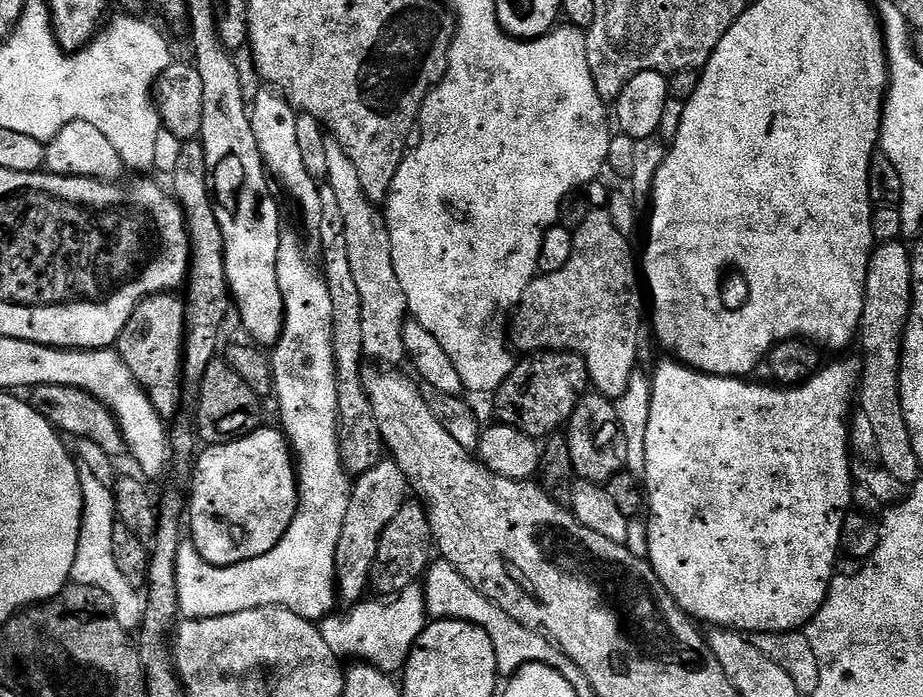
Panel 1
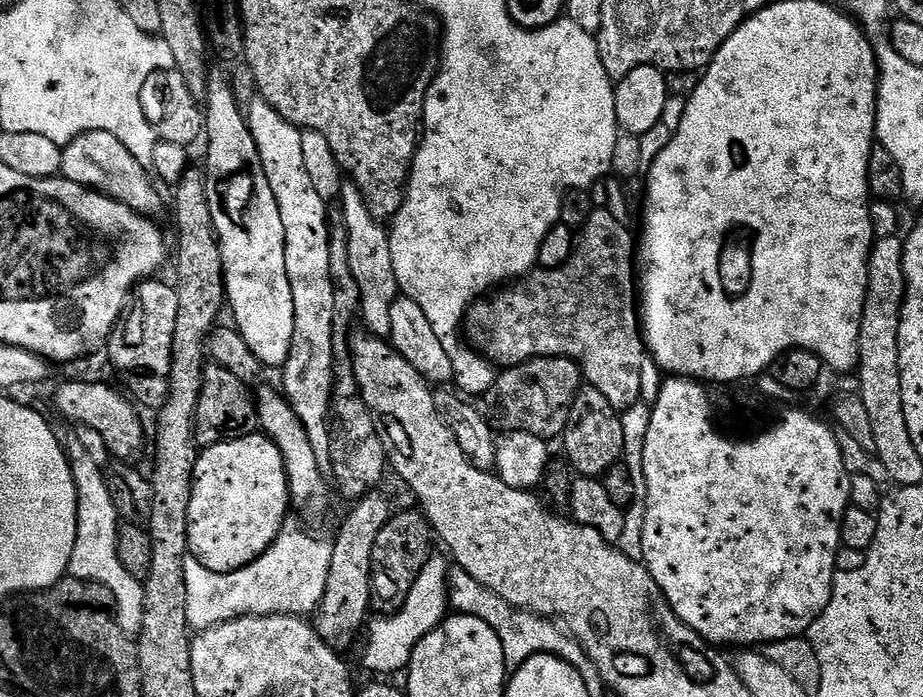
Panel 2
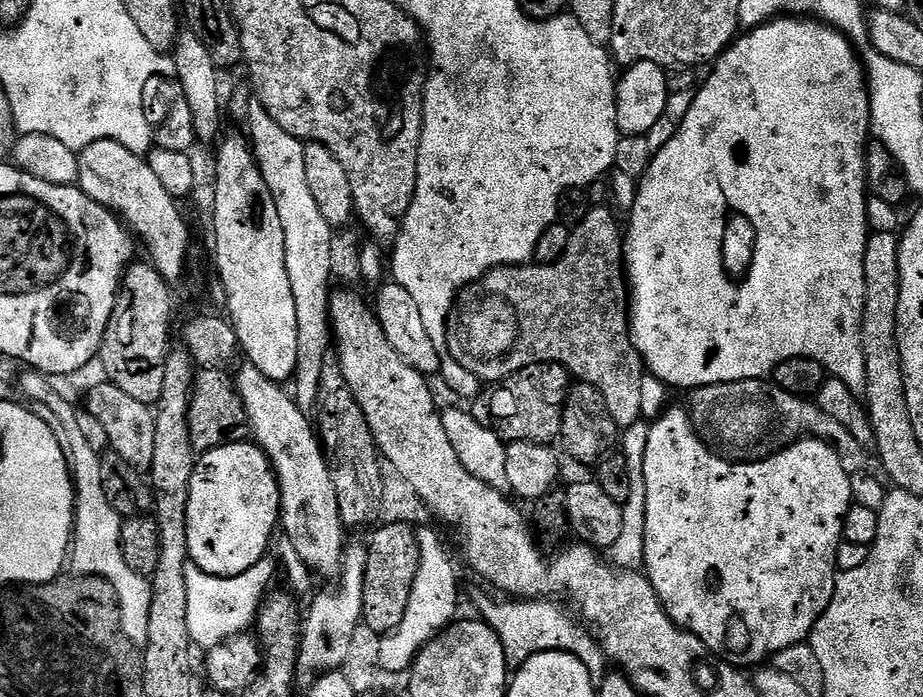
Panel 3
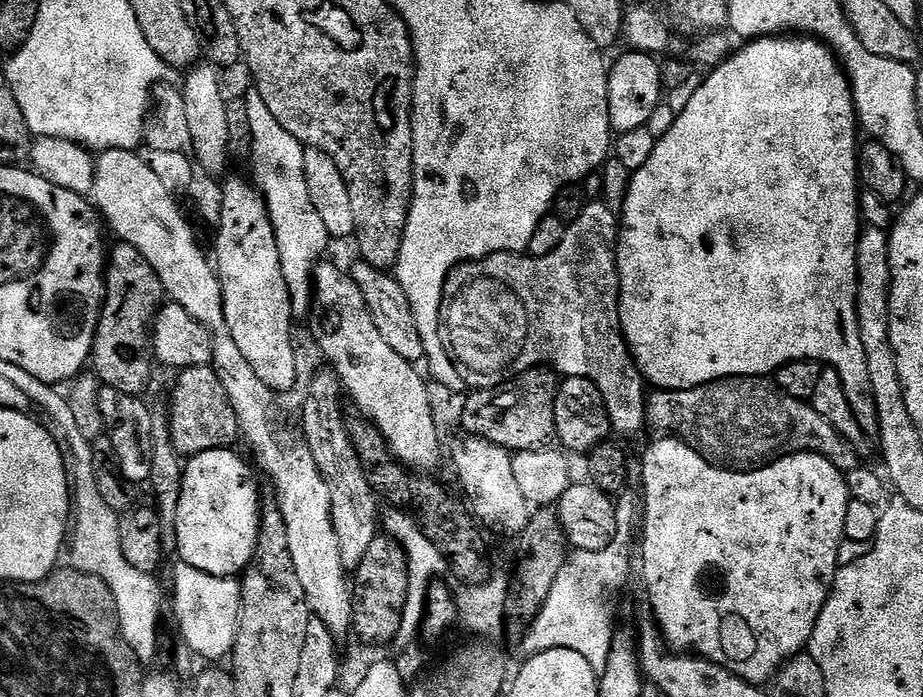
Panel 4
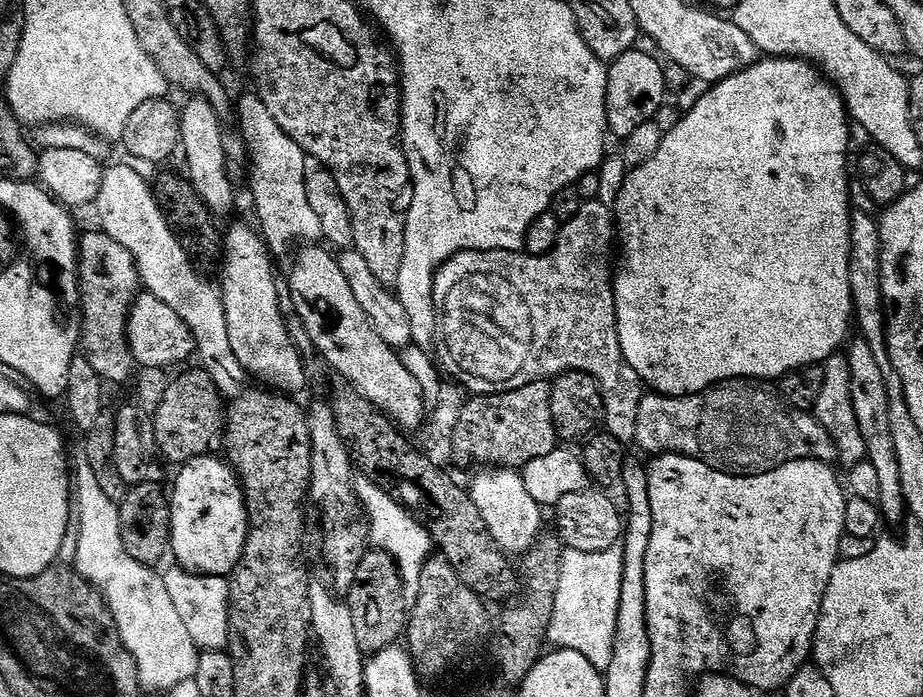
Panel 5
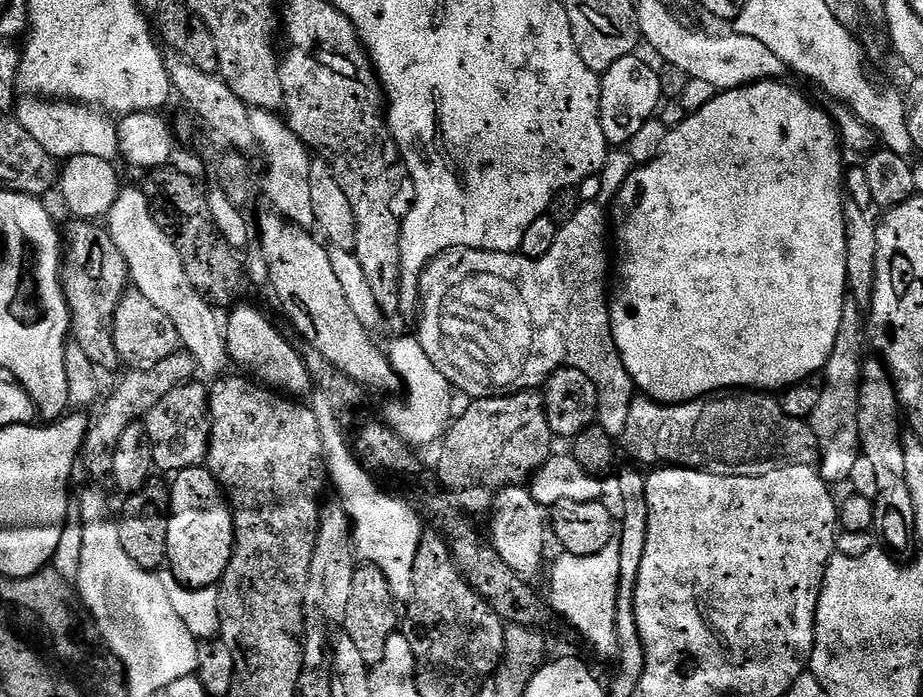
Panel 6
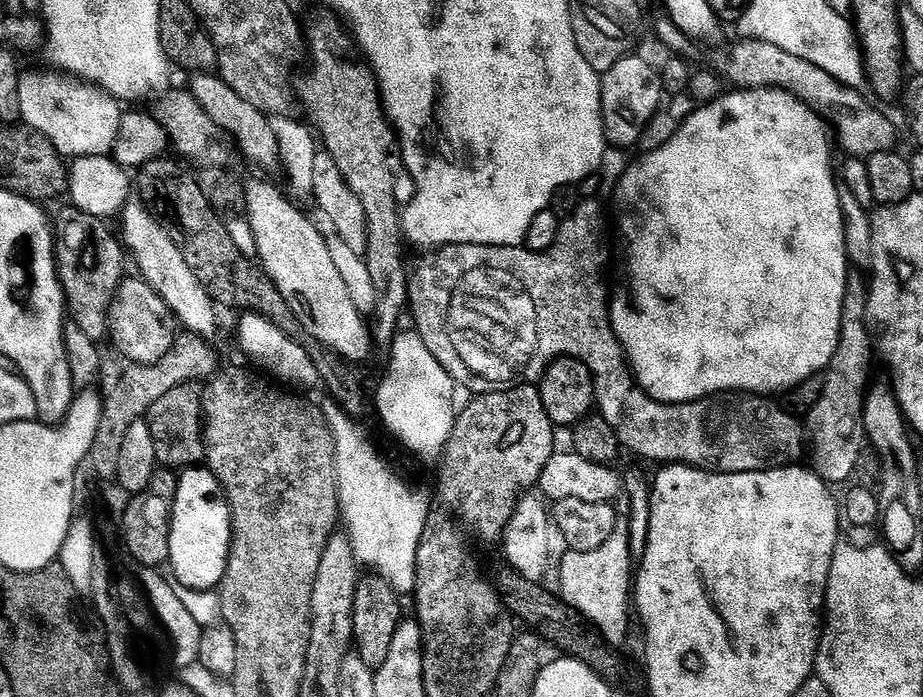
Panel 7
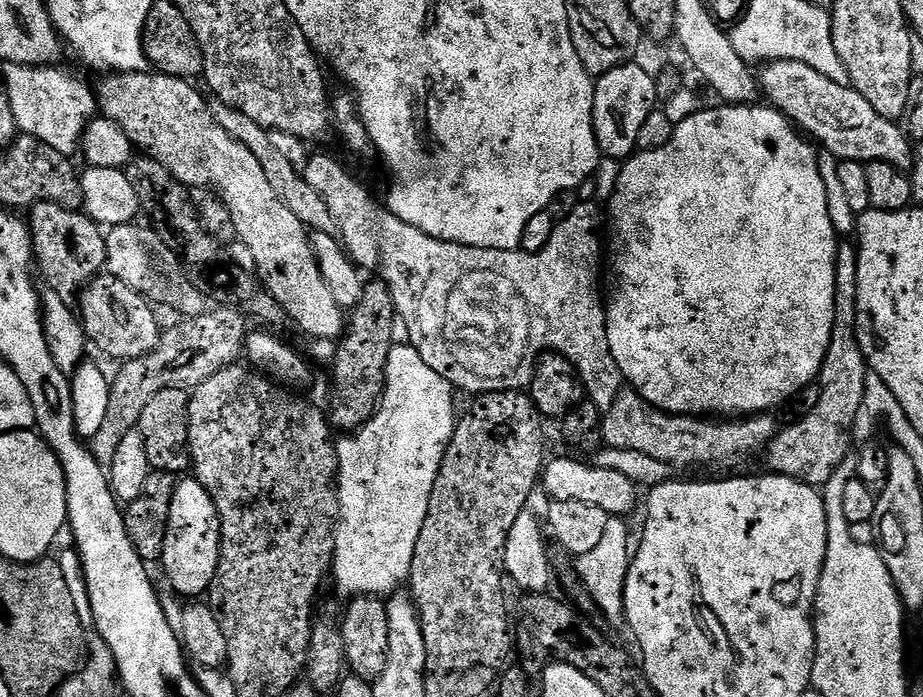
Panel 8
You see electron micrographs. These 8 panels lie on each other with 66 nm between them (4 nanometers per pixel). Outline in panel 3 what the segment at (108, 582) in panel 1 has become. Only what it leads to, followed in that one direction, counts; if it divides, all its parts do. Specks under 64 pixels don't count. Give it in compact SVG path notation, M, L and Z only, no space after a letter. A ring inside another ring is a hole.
M21 371L18 392L25 396L25 401L33 405L41 404L43 415L52 425L54 438L58 438L58 446L62 446L62 454L66 458L68 468L72 472L72 486L76 489L76 519L74 535L70 545L70 568L73 573L81 576L97 576L110 586L114 586L114 594L120 607L120 621L126 638L137 646L143 646L148 637L150 622L150 598L152 586L147 576L134 574L130 566L126 566L126 558L122 558L120 545L120 525L122 517L116 513L114 506L106 498L106 490L102 490L102 470L100 469L101 454L90 450L83 441L78 427L79 411L60 392L52 389L53 381L41 372Z

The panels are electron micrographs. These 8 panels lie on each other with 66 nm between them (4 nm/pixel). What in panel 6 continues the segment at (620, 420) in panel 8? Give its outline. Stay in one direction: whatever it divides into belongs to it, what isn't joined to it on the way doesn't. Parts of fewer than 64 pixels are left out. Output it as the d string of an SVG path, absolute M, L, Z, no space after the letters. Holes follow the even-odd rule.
M751 388L721 390L698 396L695 400L683 400L681 404L661 404L643 394L637 395L630 406L630 414L626 414L622 448L633 456L629 456L633 461L641 465L696 468L700 472L719 476L761 476L770 474L770 470L795 464L815 465L820 458L818 438L811 423L790 418L790 414L782 410L775 395Z

